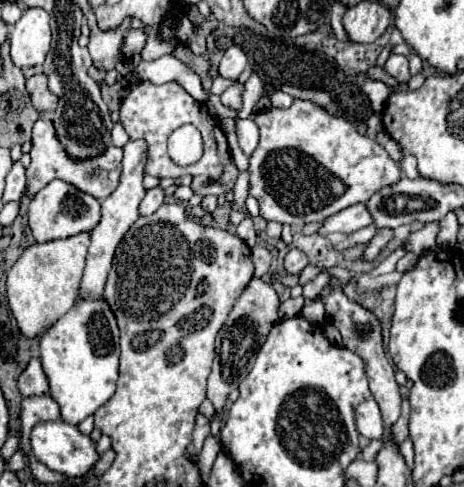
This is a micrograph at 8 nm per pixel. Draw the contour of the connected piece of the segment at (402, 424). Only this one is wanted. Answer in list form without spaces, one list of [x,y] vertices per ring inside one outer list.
[[[403,399],[403,407],[401,407],[401,417],[399,417],[399,421],[395,423],[395,427],[393,427],[393,435],[395,435],[395,441],[397,443],[401,443],[407,435],[409,435],[409,431],[407,431],[407,423],[409,423],[409,399]]]

